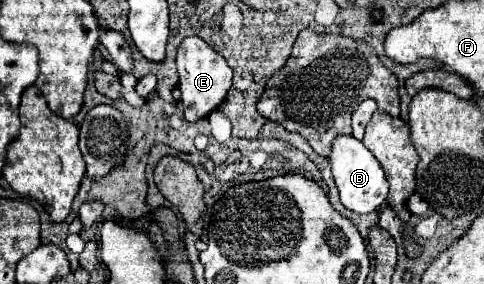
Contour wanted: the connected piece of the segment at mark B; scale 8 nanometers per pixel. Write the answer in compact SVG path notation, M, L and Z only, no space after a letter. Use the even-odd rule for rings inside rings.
M340 135L336 137L330 153L332 163L332 175L336 181L336 187L340 191L340 201L346 209L354 213L372 213L386 205L388 197L388 181L384 177L384 171L376 157L364 147L362 141L354 139L352 135Z

